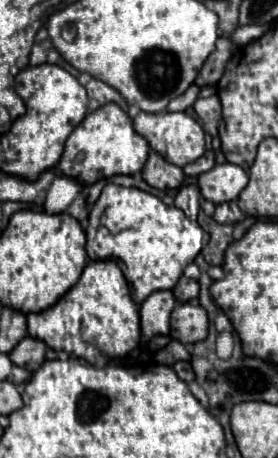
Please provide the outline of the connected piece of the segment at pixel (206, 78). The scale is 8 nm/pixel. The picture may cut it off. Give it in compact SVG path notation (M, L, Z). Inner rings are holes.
M220 37L218 43L216 43L216 51L214 51L214 53L208 57L208 61L202 65L202 69L200 69L200 73L198 73L196 81L194 81L194 85L198 85L198 87L216 85L216 83L220 81L222 73L224 73L224 65L226 65L226 61L230 59L232 51L234 51L234 45L230 43L230 39Z

